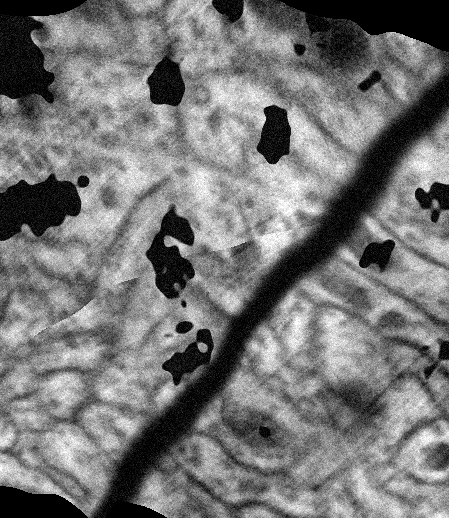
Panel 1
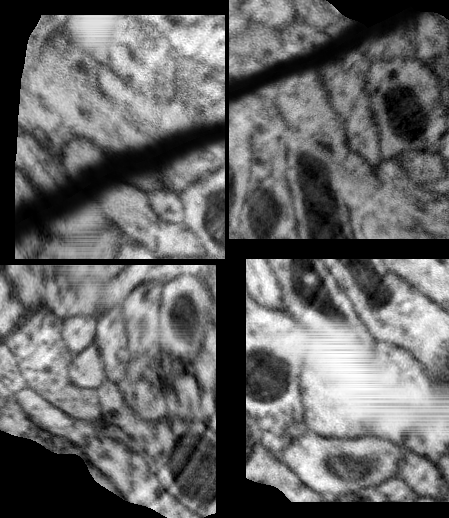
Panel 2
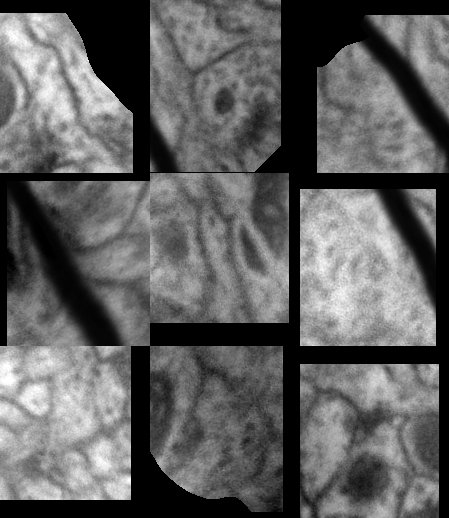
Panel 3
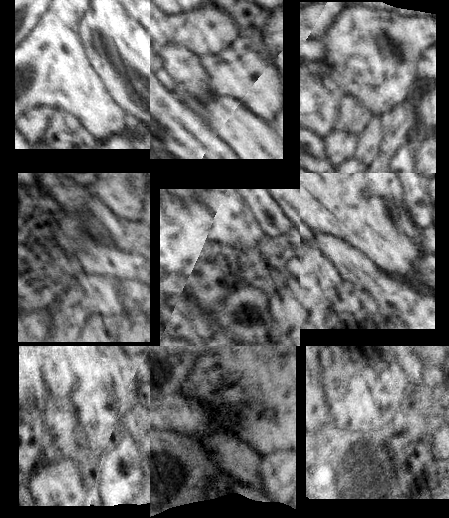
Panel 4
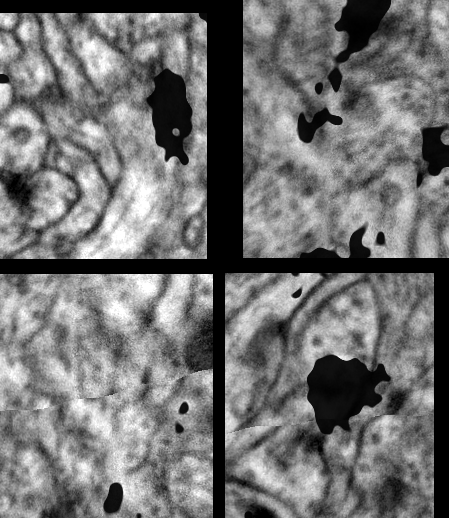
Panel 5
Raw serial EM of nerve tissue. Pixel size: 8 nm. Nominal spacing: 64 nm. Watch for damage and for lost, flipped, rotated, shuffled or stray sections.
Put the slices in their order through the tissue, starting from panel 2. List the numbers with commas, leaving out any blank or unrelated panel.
2, 3, 1, 5, 4

